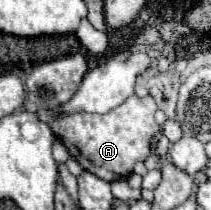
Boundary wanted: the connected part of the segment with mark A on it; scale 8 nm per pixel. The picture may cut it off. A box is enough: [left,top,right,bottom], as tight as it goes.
[38,96,158,182]

